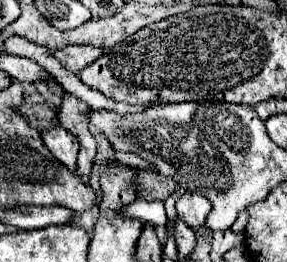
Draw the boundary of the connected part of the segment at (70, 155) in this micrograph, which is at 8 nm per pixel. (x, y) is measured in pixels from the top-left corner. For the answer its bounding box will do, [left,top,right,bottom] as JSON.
[42,127,78,171]

